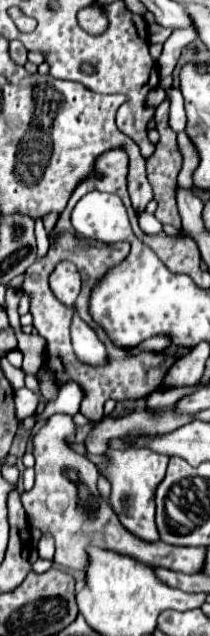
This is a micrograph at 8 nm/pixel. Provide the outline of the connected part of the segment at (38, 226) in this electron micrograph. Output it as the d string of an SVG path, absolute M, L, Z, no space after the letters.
M42 219L35 221L35 236L37 242L37 260L40 260L47 254L50 245Z

